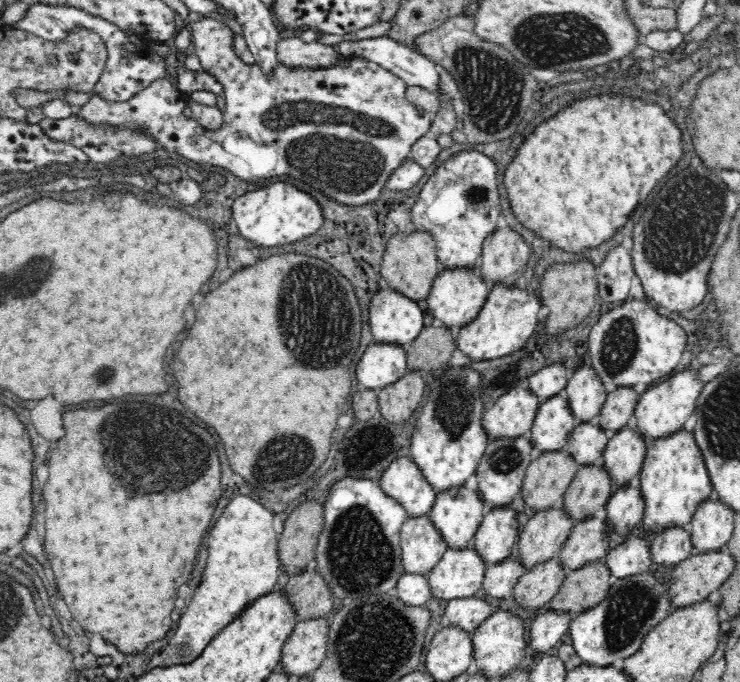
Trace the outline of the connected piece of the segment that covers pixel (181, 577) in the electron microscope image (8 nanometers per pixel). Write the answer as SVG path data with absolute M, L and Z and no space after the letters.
M116 400L116 404L108 404L104 408L94 410L76 410L64 414L64 428L66 436L56 442L56 454L50 454L48 470L50 478L44 484L44 504L46 504L46 538L44 538L44 550L52 564L58 592L62 600L68 604L72 618L84 628L94 634L100 634L108 644L118 646L124 654L136 654L142 652L150 642L162 640L168 630L172 628L172 610L174 600L178 594L178 588L188 582L188 576L194 568L196 552L200 546L200 540L204 532L212 524L212 512L218 504L218 498L222 494L220 486L220 462L216 454L216 440L204 426L198 426L192 422L192 418L186 418L180 414L180 410L168 410L160 406L152 406L146 402L130 402L130 400Z

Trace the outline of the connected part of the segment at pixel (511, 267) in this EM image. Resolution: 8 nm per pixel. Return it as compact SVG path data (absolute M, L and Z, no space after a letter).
M510 227L494 230L482 244L482 265L480 266L480 274L476 270L477 276L481 276L484 282L490 286L506 285L516 286L520 276L526 270L528 258L530 258L530 245L524 241L521 235L516 233Z

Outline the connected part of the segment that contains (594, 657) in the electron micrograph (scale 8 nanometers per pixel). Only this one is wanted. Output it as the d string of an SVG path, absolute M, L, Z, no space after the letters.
M650 572L634 574L628 578L612 578L606 598L595 608L575 616L570 623L572 645L583 664L619 665L631 657L640 648L646 634L675 612L669 601L669 584L666 581L658 582Z

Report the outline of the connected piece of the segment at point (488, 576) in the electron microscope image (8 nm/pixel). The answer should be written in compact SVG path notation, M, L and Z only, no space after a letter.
M515 552L508 556L506 560L502 560L502 562L494 564L494 566L486 568L485 579L480 593L483 596L492 598L492 600L509 598L514 595L515 584L524 572L525 566L521 565Z

